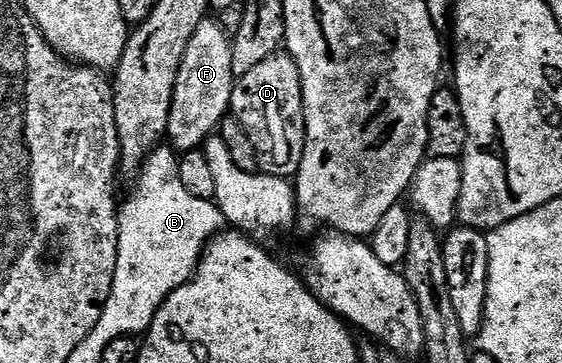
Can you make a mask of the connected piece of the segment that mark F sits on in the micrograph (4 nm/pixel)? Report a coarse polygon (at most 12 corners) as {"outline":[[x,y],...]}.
{"outline":[[205,18],[174,86],[167,139],[199,149],[232,106],[229,29]]}

